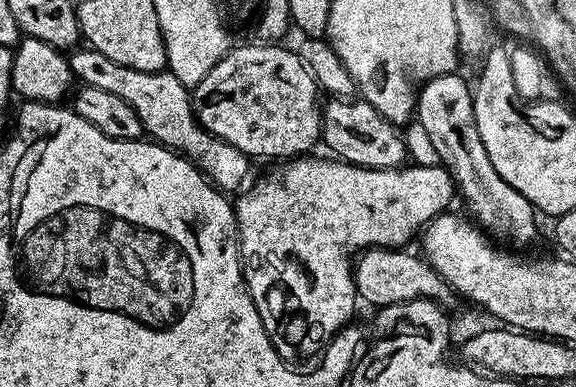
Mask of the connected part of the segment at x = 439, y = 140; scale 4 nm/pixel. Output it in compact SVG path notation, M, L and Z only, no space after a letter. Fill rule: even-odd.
M456 71L444 73L441 77L431 77L429 81L423 82L419 86L415 111L418 124L426 127L426 135L430 135L430 143L434 143L434 148L438 151L440 164L447 169L452 180L456 182L459 200L464 200L465 207L477 217L476 221L489 234L497 233L500 237L509 237L516 245L528 245L536 237L537 214L531 203L518 191L514 191L514 187L510 187L510 183L506 183L506 179L502 179L502 175L498 175L498 171L494 171L494 167L486 155L486 147L482 147L482 135L478 135L478 127L474 119L474 103L472 102L473 90L470 88L469 82L467 85L458 74L459 72Z

